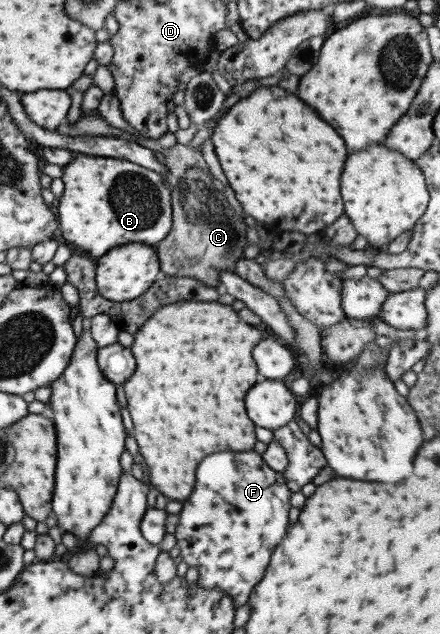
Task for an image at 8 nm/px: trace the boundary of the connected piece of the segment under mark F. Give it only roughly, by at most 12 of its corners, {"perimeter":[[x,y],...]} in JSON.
{"perimeter":[[206,455],[172,534],[236,608],[288,531],[283,474]]}

